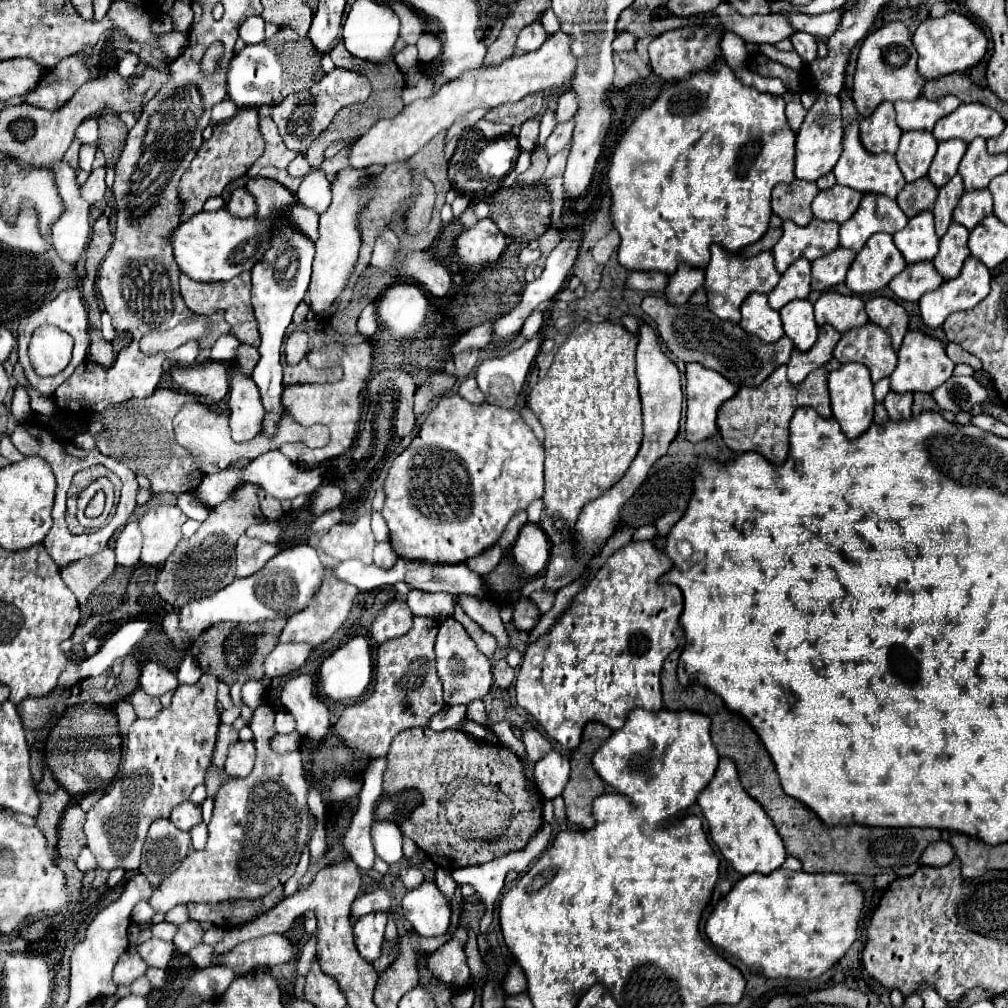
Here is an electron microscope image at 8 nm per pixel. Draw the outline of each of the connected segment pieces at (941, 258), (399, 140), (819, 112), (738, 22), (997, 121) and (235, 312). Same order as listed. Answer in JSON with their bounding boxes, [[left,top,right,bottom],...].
[[933,223,969,279],[347,31,577,167],[795,93,843,181],[709,3,795,45],[933,103,1005,143],[179,271,259,347]]

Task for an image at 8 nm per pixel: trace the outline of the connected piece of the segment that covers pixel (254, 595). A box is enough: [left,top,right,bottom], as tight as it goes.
[181,543,325,637]

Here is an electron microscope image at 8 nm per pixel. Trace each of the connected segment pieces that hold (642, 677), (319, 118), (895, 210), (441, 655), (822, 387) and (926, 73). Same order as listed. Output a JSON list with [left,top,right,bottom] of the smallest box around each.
[[517,541,683,749],[259,69,371,153],[841,193,907,251],[435,617,493,705],[717,365,831,465],[913,13,987,79]]

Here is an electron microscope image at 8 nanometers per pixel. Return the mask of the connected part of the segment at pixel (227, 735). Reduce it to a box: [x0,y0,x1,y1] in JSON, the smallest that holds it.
[213,723,239,767]

